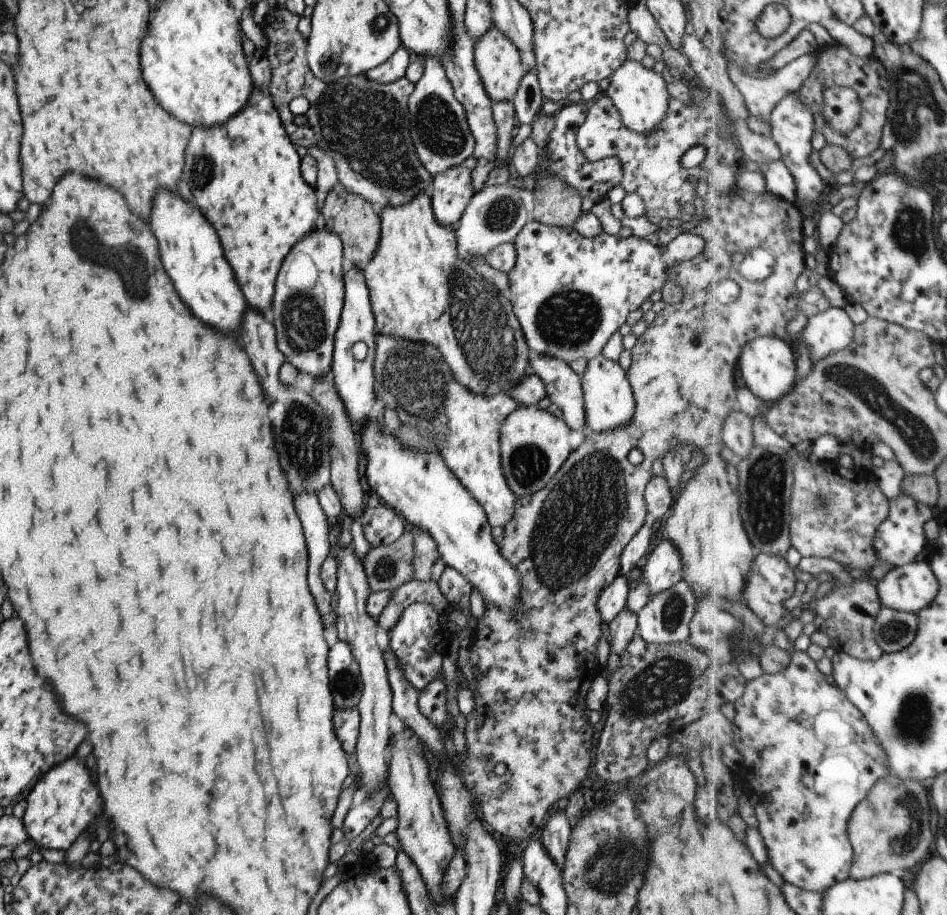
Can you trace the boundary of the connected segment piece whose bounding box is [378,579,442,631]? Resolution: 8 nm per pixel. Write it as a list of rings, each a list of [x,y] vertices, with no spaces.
[[[412,579],[392,592],[390,601],[378,620],[378,624],[386,631],[390,631],[396,625],[401,613],[413,603],[426,602],[434,605],[434,608],[442,604],[436,581],[423,582]]]

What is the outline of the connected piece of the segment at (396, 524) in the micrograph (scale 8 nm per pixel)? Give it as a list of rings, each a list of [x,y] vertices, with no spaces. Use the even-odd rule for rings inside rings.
[[[383,503],[376,508],[366,508],[358,520],[371,547],[393,544],[404,532],[401,523],[404,518]]]

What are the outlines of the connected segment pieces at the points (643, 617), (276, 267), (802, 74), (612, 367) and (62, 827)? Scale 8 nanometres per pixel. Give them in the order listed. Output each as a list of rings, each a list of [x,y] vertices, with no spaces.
[[[684,578],[678,580],[664,592],[658,592],[656,596],[649,597],[648,602],[637,615],[637,634],[652,644],[674,644],[687,641],[690,636],[689,624],[695,612],[696,603],[690,584]]]
[[[254,87],[250,100],[247,101],[246,106],[244,106],[242,111],[238,112],[236,116],[231,117],[225,124],[210,129],[195,127],[191,132],[192,135],[185,153],[185,166],[183,176],[181,178],[188,183],[188,186],[192,191],[192,194],[195,197],[194,204],[196,204],[200,213],[206,218],[206,220],[208,220],[208,223],[218,234],[219,242],[221,243],[225,258],[233,269],[236,281],[239,283],[247,305],[258,313],[265,313],[267,308],[272,307],[277,277],[286,256],[289,256],[289,253],[300,240],[306,239],[306,236],[315,232],[321,224],[321,212],[319,210],[315,188],[308,185],[302,177],[302,151],[294,147],[292,142],[289,140],[284,126],[281,124],[280,118],[278,117],[277,109],[274,107],[273,99],[269,94],[268,89],[256,89]]]
[[[814,53],[806,54],[806,56],[802,56],[802,58],[795,60],[792,64],[774,71],[767,76],[746,73],[740,68],[738,62],[734,62],[734,60],[729,60],[728,63],[731,68],[731,77],[738,85],[738,88],[744,92],[744,96],[746,96],[748,108],[750,108],[750,112],[752,112],[751,115],[762,118],[764,122],[770,122],[776,106],[778,106],[786,96],[795,94],[800,90],[804,84],[806,84],[808,78],[812,76],[812,72],[814,72],[814,68],[816,68],[816,56],[814,56]]]
[[[602,354],[588,361],[588,366],[582,378],[585,403],[586,423],[592,433],[620,431],[633,422],[637,406],[633,389],[627,378],[627,373],[618,362],[607,360]]]
[[[70,758],[70,760],[54,766],[50,772],[46,771],[40,780],[36,782],[34,788],[30,789],[25,802],[25,813],[22,820],[24,828],[26,828],[26,834],[30,836],[30,840],[34,840],[35,843],[37,842],[41,846],[41,849],[68,850],[74,840],[102,812],[102,798],[98,794],[98,788],[90,780],[90,774],[84,768],[84,764],[78,762],[76,758]]]

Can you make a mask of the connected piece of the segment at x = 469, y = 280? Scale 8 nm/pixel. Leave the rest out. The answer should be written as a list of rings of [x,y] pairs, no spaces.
[[[429,192],[421,193],[407,204],[387,207],[378,210],[381,218],[381,238],[378,244],[377,252],[362,268],[363,276],[365,277],[366,285],[368,286],[370,303],[373,316],[375,317],[376,334],[393,337],[394,339],[408,340],[412,343],[421,343],[435,347],[441,358],[450,368],[454,381],[466,388],[469,392],[488,394],[492,397],[494,394],[507,392],[507,385],[511,382],[522,381],[528,374],[531,373],[529,363],[530,351],[527,346],[523,331],[521,330],[518,318],[513,312],[512,299],[507,300],[500,296],[500,292],[495,288],[492,282],[486,281],[468,261],[462,261],[457,256],[457,241],[455,238],[454,228],[440,225],[433,214],[431,206],[431,198]]]

